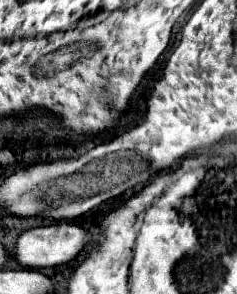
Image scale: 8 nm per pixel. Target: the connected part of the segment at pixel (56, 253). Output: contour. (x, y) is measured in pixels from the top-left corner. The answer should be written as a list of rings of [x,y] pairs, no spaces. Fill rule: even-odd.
[[[74,222],[38,226],[20,234],[16,242],[16,260],[26,268],[66,264],[74,260],[90,240],[90,232]]]

